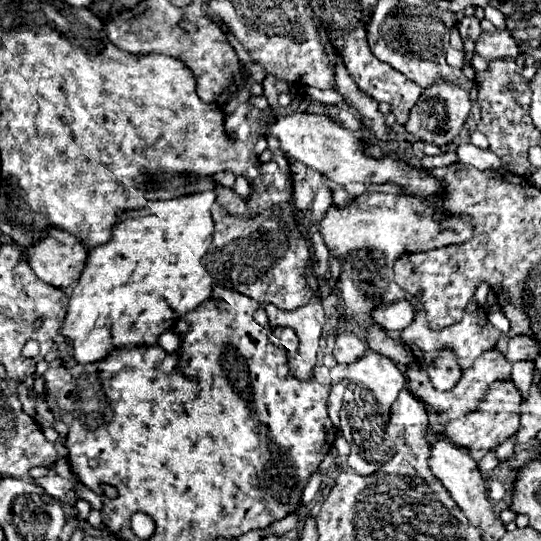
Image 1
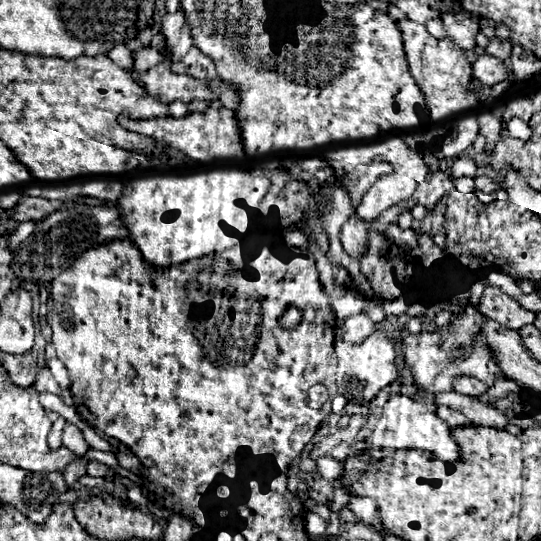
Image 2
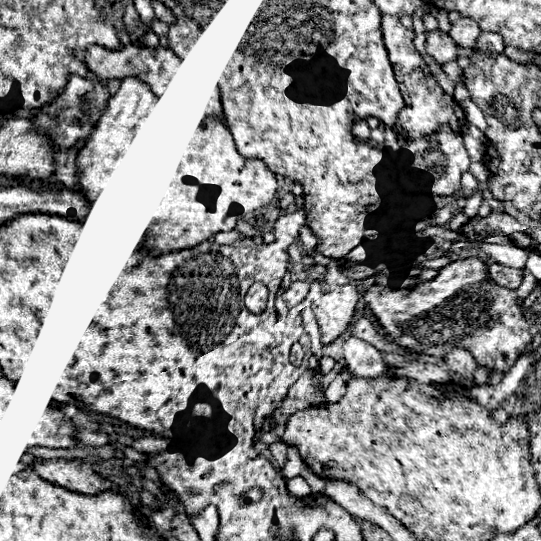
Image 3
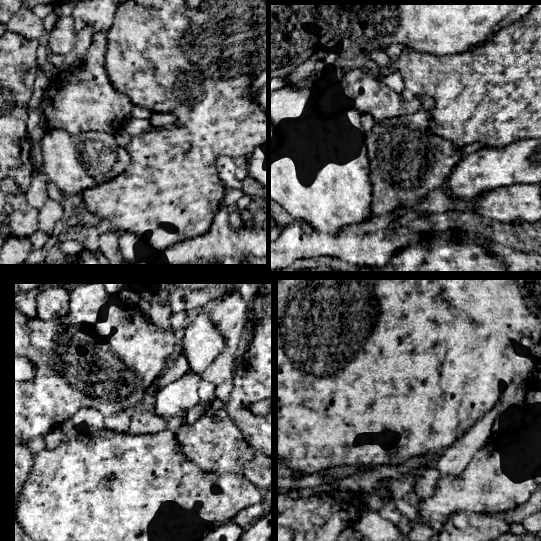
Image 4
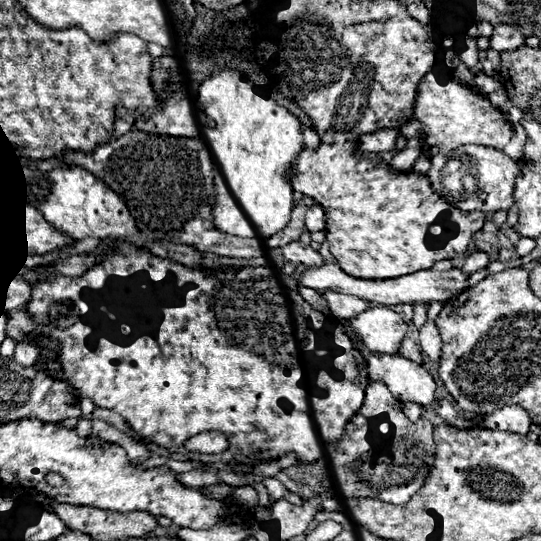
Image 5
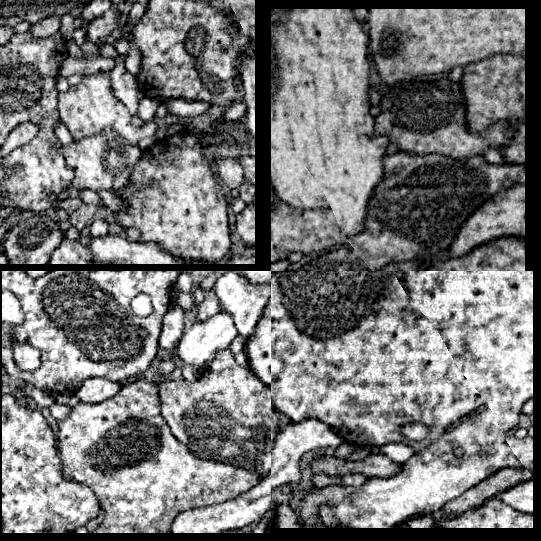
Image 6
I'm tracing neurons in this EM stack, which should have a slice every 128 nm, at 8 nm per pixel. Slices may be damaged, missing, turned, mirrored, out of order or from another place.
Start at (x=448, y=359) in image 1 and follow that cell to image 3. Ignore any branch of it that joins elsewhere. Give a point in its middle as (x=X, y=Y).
(x=362, y=360)

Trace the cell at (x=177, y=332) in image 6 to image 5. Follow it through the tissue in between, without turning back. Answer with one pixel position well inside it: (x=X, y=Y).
(x=430, y=341)

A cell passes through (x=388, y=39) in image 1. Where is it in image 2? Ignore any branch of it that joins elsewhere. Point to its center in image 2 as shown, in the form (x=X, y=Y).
(x=439, y=67)

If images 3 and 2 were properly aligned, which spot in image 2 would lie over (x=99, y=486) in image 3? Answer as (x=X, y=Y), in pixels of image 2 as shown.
(x=127, y=517)

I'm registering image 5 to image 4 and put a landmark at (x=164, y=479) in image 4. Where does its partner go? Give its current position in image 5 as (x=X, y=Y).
(x=439, y=487)

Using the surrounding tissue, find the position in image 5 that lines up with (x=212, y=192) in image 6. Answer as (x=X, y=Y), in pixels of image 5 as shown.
(x=343, y=229)

